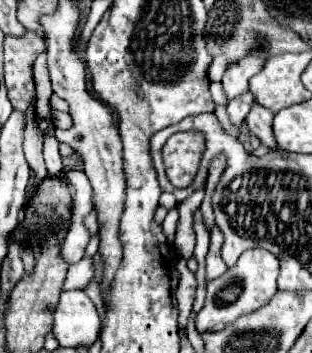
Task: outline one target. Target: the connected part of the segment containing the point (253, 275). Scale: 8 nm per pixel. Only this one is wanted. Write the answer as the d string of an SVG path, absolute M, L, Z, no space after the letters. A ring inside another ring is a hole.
M251 248L243 252L233 268L229 268L221 278L213 280L207 284L207 298L205 306L197 314L197 332L207 334L207 332L219 332L227 324L235 322L239 316L247 316L255 310L259 310L271 296L277 292L277 274L279 274L279 260L267 250Z

